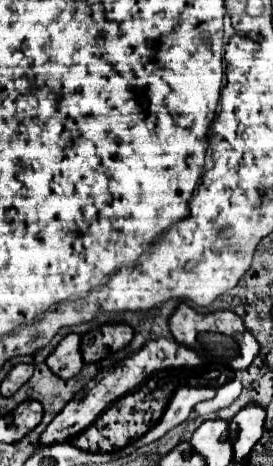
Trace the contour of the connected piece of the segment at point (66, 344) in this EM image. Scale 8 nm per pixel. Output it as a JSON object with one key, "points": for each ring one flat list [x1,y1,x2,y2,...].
{"points":[[78,334,64,336,60,344,54,348,54,352,46,358,46,364,56,376,64,380,76,376,84,366,84,360,80,354,80,336]]}

